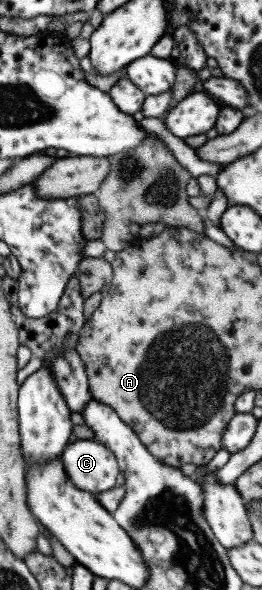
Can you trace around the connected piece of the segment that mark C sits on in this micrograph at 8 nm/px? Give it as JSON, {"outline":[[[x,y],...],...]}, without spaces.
{"outline":[[[77,439],[68,443],[60,458],[69,480],[86,493],[111,490],[120,476],[115,454],[93,439]]]}

